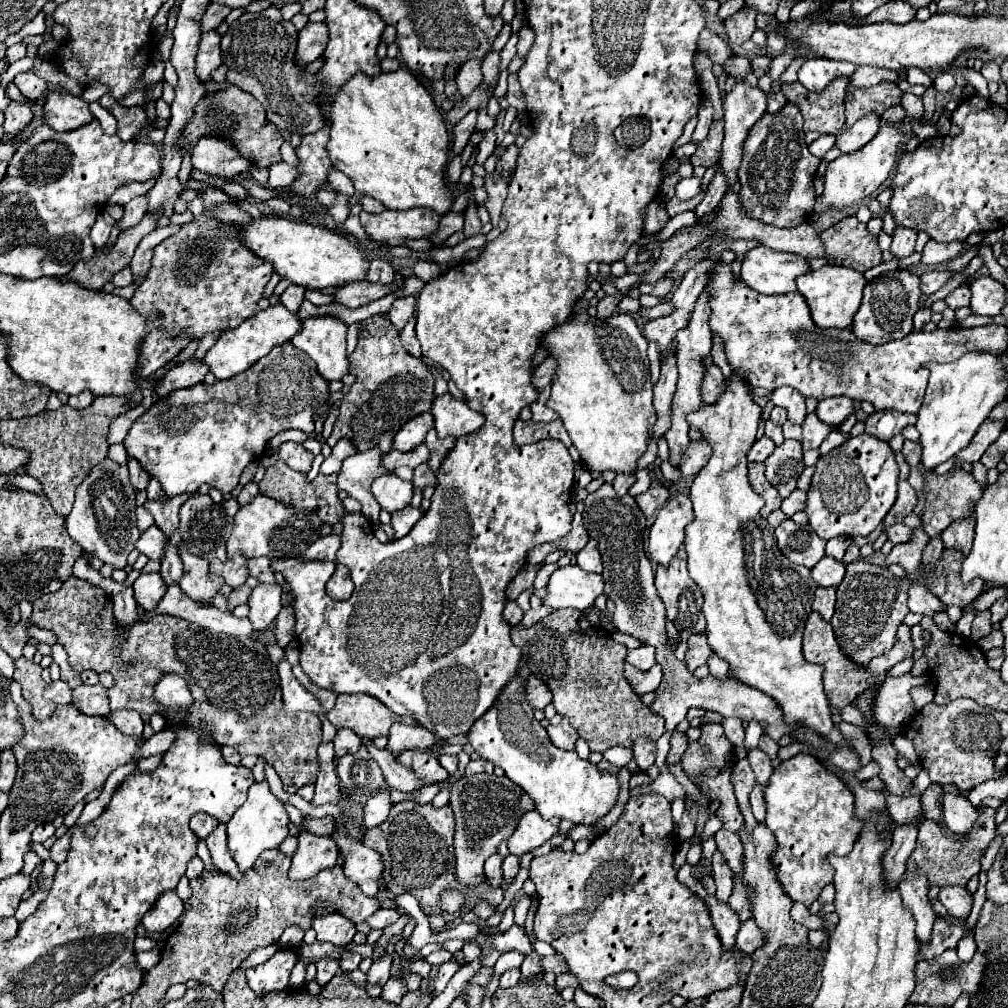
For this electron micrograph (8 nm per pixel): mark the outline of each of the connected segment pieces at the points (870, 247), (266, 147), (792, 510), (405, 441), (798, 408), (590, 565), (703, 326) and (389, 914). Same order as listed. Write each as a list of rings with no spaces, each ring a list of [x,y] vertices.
[[[854,216],[824,230],[820,238],[830,256],[828,260],[834,260],[834,264],[838,262],[840,266],[866,272],[882,262],[878,240],[866,230],[866,224],[860,224]]]
[[[226,86],[218,92],[214,92],[212,96],[204,96],[202,102],[198,102],[198,110],[194,110],[194,118],[182,130],[182,138],[180,138],[178,146],[182,146],[182,148],[194,146],[198,142],[198,138],[202,138],[202,136],[228,138],[240,156],[248,158],[254,166],[260,166],[260,168],[268,168],[282,160],[280,146],[282,146],[284,138],[280,136],[278,128],[264,122],[264,110],[262,110],[260,102],[254,96],[240,90],[238,86]]]
[[[798,488],[786,500],[782,500],[782,512],[788,518],[792,518],[792,514],[796,514],[796,512],[800,512],[804,508],[806,508],[806,492],[802,492]]]
[[[430,412],[426,414],[418,414],[418,418],[412,418],[410,422],[406,422],[406,426],[402,426],[402,430],[394,436],[394,450],[400,452],[410,452],[414,450],[418,444],[424,442],[428,430],[434,428],[434,418]]]
[[[782,386],[778,390],[774,390],[768,400],[774,404],[774,406],[782,406],[786,408],[788,412],[788,420],[794,422],[794,424],[802,424],[804,418],[806,418],[806,404],[804,404],[804,398],[790,386]]]
[[[590,540],[578,554],[578,566],[586,572],[598,572],[602,574],[602,560],[600,560],[600,552],[598,552],[598,542]]]
[[[702,294],[696,300],[696,308],[690,316],[690,322],[684,330],[678,332],[676,340],[676,364],[678,364],[678,386],[676,386],[676,394],[672,398],[672,428],[666,432],[666,442],[670,448],[670,462],[676,466],[682,458],[684,448],[690,444],[688,440],[688,422],[686,416],[694,410],[698,410],[698,406],[702,406],[702,396],[700,396],[700,384],[704,378],[704,360],[710,356],[710,346],[712,346],[712,334],[710,334],[710,326],[708,326],[708,316],[710,316],[710,306],[708,306],[708,296]]]
[[[380,908],[378,912],[374,912],[374,914],[366,920],[366,924],[368,924],[372,930],[376,930],[376,928],[382,930],[382,928],[394,924],[398,918],[400,918],[398,910],[394,910],[394,908]]]

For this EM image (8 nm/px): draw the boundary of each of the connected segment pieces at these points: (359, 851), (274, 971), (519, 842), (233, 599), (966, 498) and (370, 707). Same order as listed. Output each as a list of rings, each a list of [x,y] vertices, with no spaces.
[[[338,828],[332,838],[338,842],[338,848],[342,852],[342,858],[344,858],[342,868],[346,878],[350,878],[356,884],[360,884],[362,880],[382,878],[382,872],[384,872],[382,856],[376,850],[366,848],[362,842],[350,840],[342,828]]]
[[[280,948],[268,962],[248,968],[246,970],[246,980],[250,988],[262,998],[268,992],[278,992],[288,988],[288,978],[298,962],[298,954],[288,948]]]
[[[536,810],[526,812],[520,818],[514,834],[508,838],[510,852],[516,856],[522,856],[532,848],[542,846],[552,834],[558,832],[558,824],[560,824],[558,818],[544,820]]]
[[[242,584],[242,586],[234,588],[234,590],[230,592],[230,596],[228,596],[228,610],[234,610],[236,606],[246,604],[248,598],[250,598],[250,592],[252,592],[252,588],[250,588],[248,584]]]
[[[918,464],[918,470],[922,472],[924,478],[924,494],[926,494],[926,504],[922,512],[922,522],[924,522],[924,532],[928,536],[938,536],[950,522],[956,518],[966,518],[970,514],[970,502],[976,502],[982,498],[982,486],[972,478],[972,474],[964,472],[962,468],[950,470],[948,474],[936,474],[934,470],[926,470],[922,464]]]
[[[368,694],[338,696],[334,708],[328,712],[328,720],[336,728],[350,728],[360,738],[388,736],[388,730],[394,722],[416,724],[414,718],[394,714],[380,700],[376,700]]]

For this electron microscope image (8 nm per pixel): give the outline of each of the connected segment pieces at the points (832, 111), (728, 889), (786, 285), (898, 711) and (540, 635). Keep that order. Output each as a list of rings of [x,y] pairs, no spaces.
[[[836,78],[822,92],[808,92],[802,84],[782,84],[782,94],[794,102],[804,116],[806,144],[824,134],[840,134],[844,128],[844,96],[848,78]]]
[[[720,850],[714,852],[712,856],[712,876],[716,880],[716,898],[722,900],[722,902],[728,902],[730,894],[732,894],[732,878],[734,878],[734,872],[730,870],[730,866],[726,864],[726,858]]]
[[[766,246],[746,252],[742,280],[762,294],[786,294],[796,290],[796,278],[810,272],[810,262],[790,252],[776,252]]]
[[[912,674],[904,676],[886,676],[878,696],[874,700],[874,718],[878,724],[886,728],[900,728],[904,726],[912,714],[916,714],[910,690],[914,686],[924,686],[928,682],[926,676],[914,678]]]
[[[556,610],[532,628],[514,626],[512,642],[522,650],[530,672],[550,686],[556,712],[570,718],[572,728],[588,742],[592,752],[602,754],[612,746],[632,748],[638,736],[656,742],[664,734],[664,722],[662,716],[640,702],[624,678],[626,648],[600,626],[582,630],[578,618],[578,610]]]

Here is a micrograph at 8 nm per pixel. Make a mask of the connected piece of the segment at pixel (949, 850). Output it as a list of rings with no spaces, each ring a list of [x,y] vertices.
[[[980,806],[980,818],[978,822],[972,826],[970,832],[966,832],[964,840],[954,840],[950,836],[944,834],[942,826],[934,820],[924,820],[920,824],[920,832],[918,832],[918,842],[914,852],[908,858],[908,868],[920,868],[926,872],[930,886],[948,886],[948,884],[960,884],[966,886],[966,882],[980,872],[980,856],[984,852],[984,848],[988,846],[988,842],[992,842],[996,837],[996,822],[994,822],[996,810]]]

